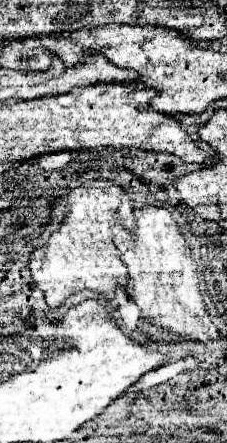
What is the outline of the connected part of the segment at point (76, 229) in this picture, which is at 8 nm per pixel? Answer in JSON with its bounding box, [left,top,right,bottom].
[30,178,134,320]

